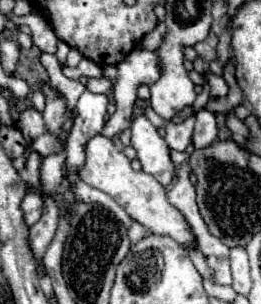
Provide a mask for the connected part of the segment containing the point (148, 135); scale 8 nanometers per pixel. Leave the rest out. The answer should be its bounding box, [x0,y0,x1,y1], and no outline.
[131,115,175,187]

